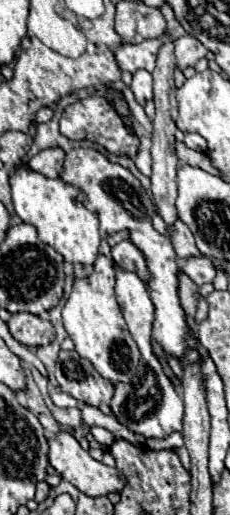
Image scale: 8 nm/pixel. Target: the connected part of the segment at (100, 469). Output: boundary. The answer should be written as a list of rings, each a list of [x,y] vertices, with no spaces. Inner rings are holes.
[[[59,432],[53,440],[49,440],[49,464],[59,472],[59,476],[67,482],[71,482],[73,486],[77,486],[83,494],[91,496],[91,498],[99,498],[99,496],[109,496],[111,492],[121,492],[127,484],[127,478],[121,470],[105,466],[103,462],[97,462],[89,456],[89,452],[85,452],[79,442],[69,434],[69,432]]]

